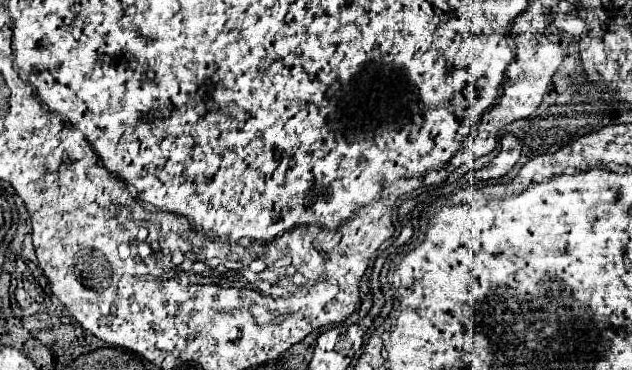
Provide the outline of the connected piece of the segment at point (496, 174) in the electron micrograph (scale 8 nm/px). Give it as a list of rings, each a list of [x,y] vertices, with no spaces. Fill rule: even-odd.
[[[505,135],[501,139],[501,153],[495,159],[491,159],[487,167],[483,167],[481,171],[475,171],[473,181],[481,183],[481,181],[505,177],[515,167],[519,157],[521,157],[521,143],[519,143],[519,139],[511,137],[511,135]]]

